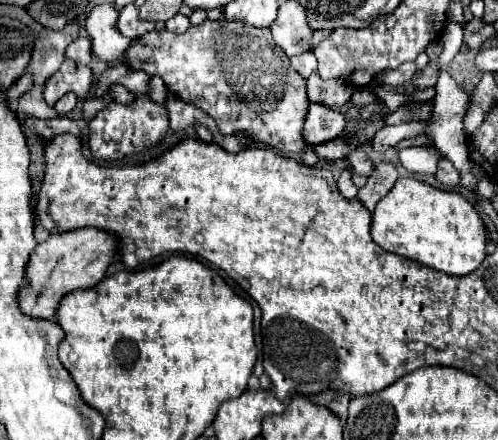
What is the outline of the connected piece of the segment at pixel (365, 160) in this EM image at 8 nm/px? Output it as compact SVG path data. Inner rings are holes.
M355 149L353 153L349 153L349 163L351 163L351 167L353 167L353 171L357 173L357 175L363 175L363 177L371 177L371 173L373 173L373 163L371 163L371 159L367 157L367 153L363 151L363 149Z

